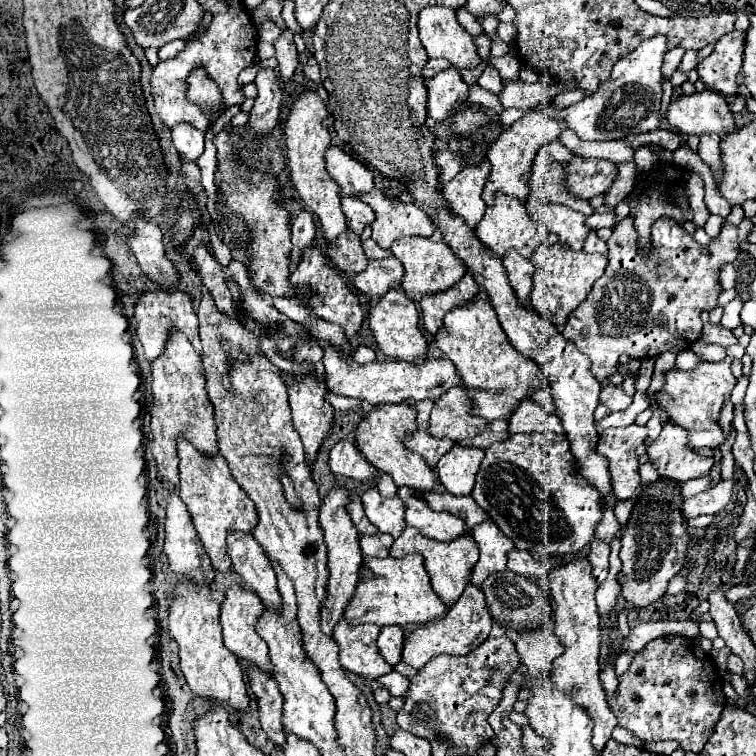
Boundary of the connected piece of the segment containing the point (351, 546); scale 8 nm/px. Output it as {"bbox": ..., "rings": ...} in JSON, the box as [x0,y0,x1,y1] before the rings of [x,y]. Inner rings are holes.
{"bbox":[319,488,363,636],"rings":[[[333,488],[323,506],[321,506],[321,514],[319,514],[319,526],[323,530],[325,536],[325,544],[327,544],[327,568],[329,568],[329,582],[327,582],[327,600],[321,606],[321,630],[323,634],[331,636],[335,624],[339,622],[341,614],[343,614],[343,606],[347,606],[347,602],[351,600],[351,594],[355,592],[355,582],[359,580],[359,566],[363,562],[363,554],[359,550],[359,532],[355,530],[355,526],[351,524],[351,518],[347,514],[347,502],[349,502],[349,492],[345,488]]]}

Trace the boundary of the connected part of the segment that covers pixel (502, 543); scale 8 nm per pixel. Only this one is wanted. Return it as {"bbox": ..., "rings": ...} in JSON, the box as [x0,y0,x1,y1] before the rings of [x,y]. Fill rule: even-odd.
{"bbox":[469,518,515,586],"rings":[[[491,518],[477,524],[471,534],[479,546],[479,560],[469,574],[469,584],[481,586],[489,574],[505,570],[507,550],[513,550],[515,546],[511,538],[507,538]]]}

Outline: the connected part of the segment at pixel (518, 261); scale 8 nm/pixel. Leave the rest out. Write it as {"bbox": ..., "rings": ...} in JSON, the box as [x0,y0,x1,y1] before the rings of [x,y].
{"bbox":[503,250,533,302],"rings":[[[511,250],[511,254],[507,254],[507,258],[503,260],[503,266],[511,288],[515,290],[515,296],[519,298],[519,302],[525,302],[533,288],[533,262]]]}

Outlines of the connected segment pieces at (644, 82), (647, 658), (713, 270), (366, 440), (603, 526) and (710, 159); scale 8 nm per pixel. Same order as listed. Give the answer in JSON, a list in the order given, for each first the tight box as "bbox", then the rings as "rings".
[{"bbox":[539,36,667,140],"rings":[[[655,36],[647,42],[641,42],[637,50],[617,60],[607,82],[599,84],[599,90],[583,98],[581,102],[553,110],[549,104],[541,104],[539,112],[565,120],[581,140],[619,140],[627,134],[641,134],[659,128],[659,108],[661,108],[661,64],[667,52],[667,38]]]},{"bbox":[607,636,725,752],"rings":[[[659,636],[633,656],[629,668],[619,678],[617,694],[607,694],[607,702],[621,728],[647,742],[677,740],[685,752],[703,750],[721,718],[725,694],[712,660],[693,650],[693,640]]]},{"bbox":[563,216,751,382],"rings":[[[627,216],[607,240],[609,264],[605,274],[591,286],[585,302],[569,314],[563,336],[589,356],[591,372],[599,382],[613,374],[621,356],[643,360],[661,352],[677,354],[691,348],[701,336],[701,312],[715,308],[717,296],[723,292],[719,272],[727,262],[737,260],[735,246],[747,244],[751,228],[749,218],[739,228],[725,224],[721,236],[709,248],[701,248],[683,226],[671,222],[671,218],[661,218],[653,226],[653,250],[649,258],[643,258],[637,254],[637,234]]]},{"bbox":[355,404,435,490],"rings":[[[379,404],[371,412],[367,412],[359,424],[355,426],[355,444],[361,448],[367,462],[371,462],[377,470],[387,472],[397,486],[409,486],[413,490],[433,490],[435,488],[435,472],[419,458],[419,454],[407,450],[403,446],[405,434],[415,430],[415,410],[407,404]]]},{"bbox":[595,491,619,544],"rings":[[[612,491],[607,495],[606,501],[603,518],[601,518],[599,526],[597,526],[595,538],[597,538],[597,540],[605,540],[607,544],[611,544],[611,540],[613,540],[615,532],[619,530],[619,522],[617,522],[617,518],[615,518],[614,514],[616,498]]]},{"bbox":[699,134,723,179],"rings":[[[701,134],[699,136],[699,156],[711,168],[715,179],[723,174],[723,164],[719,162],[719,136],[717,134]]]}]

